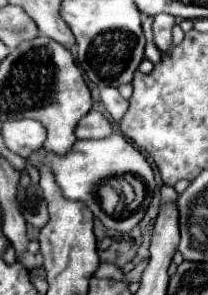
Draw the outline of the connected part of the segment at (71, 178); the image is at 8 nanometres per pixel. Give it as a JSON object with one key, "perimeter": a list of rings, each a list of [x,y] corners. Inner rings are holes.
{"perimeter":[[[111,134],[109,138],[103,138],[103,140],[77,140],[75,146],[71,148],[71,152],[67,152],[65,156],[55,156],[51,152],[45,152],[45,150],[37,150],[37,154],[29,156],[31,164],[37,166],[37,164],[51,164],[53,172],[55,172],[55,180],[57,184],[61,186],[65,198],[69,200],[81,200],[89,206],[89,210],[101,220],[101,224],[109,230],[117,230],[117,232],[131,232],[139,222],[141,218],[145,216],[147,212],[147,206],[151,202],[151,196],[153,196],[153,188],[155,188],[155,180],[153,180],[153,168],[149,166],[147,158],[121,134]],[[123,174],[133,174],[133,176],[139,176],[143,182],[145,182],[145,198],[141,202],[141,206],[133,206],[135,210],[123,210],[123,212],[115,212],[113,216],[105,214],[101,210],[101,198],[99,198],[99,188],[105,180],[109,178],[117,178],[117,176],[123,176]]]}

